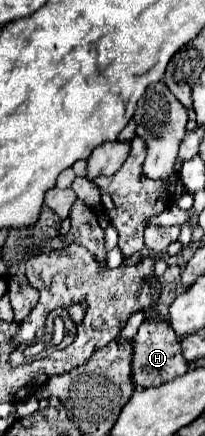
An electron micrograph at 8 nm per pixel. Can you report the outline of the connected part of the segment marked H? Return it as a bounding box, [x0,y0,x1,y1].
[131,315,187,387]

